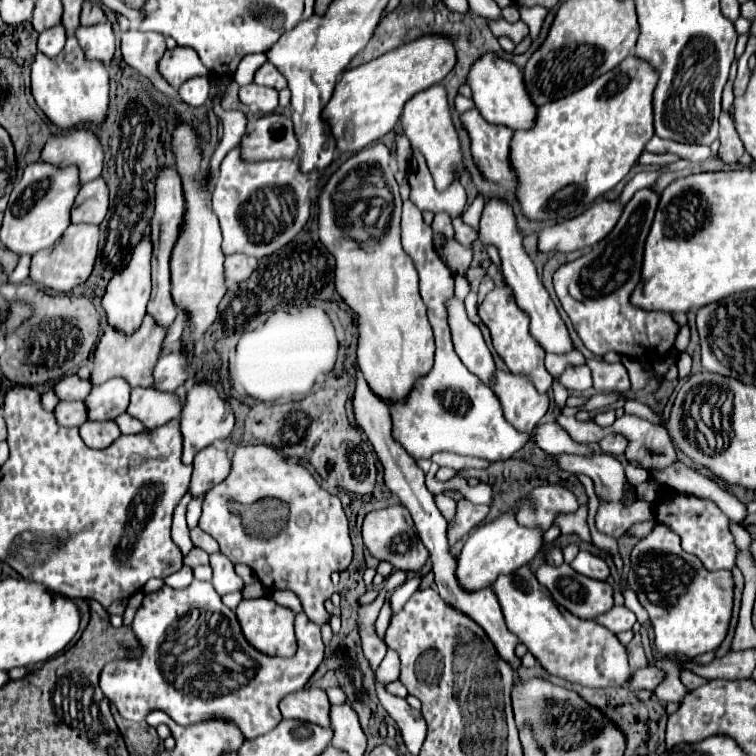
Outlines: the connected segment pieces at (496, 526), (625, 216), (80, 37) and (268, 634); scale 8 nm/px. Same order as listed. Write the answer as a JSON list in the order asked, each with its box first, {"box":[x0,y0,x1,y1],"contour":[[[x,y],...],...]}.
[{"box":[455,506,541,592],"contour":[[[515,506],[509,512],[495,518],[493,522],[483,524],[469,534],[461,554],[457,556],[457,568],[455,568],[457,582],[465,592],[477,592],[481,588],[491,588],[497,576],[515,572],[517,568],[529,564],[533,556],[539,552],[541,530],[519,526],[513,514],[515,514]]]},{"box":[553,190,679,366],"contour":[[[637,190],[625,204],[617,226],[601,242],[597,242],[591,252],[563,264],[553,274],[553,286],[563,310],[571,318],[573,328],[583,340],[585,348],[595,356],[617,352],[641,364],[653,366],[673,352],[675,336],[679,332],[679,324],[673,320],[673,316],[665,312],[645,312],[629,304],[629,292],[639,282],[643,246],[657,202],[659,194],[655,190]]]},{"box":[75,22,115,64],"contour":[[[111,22],[87,26],[87,28],[79,26],[75,36],[87,60],[99,60],[103,64],[111,62],[115,52],[115,36],[111,30]]]},{"box":[235,598,297,658],"contour":[[[255,598],[255,600],[241,600],[235,614],[239,618],[245,638],[257,650],[271,654],[271,656],[283,656],[283,658],[289,658],[295,654],[295,650],[297,650],[297,638],[295,638],[295,630],[293,630],[295,614],[289,608],[275,604],[275,600],[271,600],[271,598]]]}]

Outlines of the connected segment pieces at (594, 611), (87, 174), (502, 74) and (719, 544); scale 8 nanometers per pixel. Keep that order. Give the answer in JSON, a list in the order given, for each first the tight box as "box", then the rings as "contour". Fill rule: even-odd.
[{"box":[537,564,613,620],"contour":[[[543,564],[537,580],[551,592],[553,600],[583,620],[593,620],[613,608],[613,588],[603,580],[591,580],[575,574],[563,564],[559,568]]]},{"box":[39,130,103,184],"contour":[[[73,130],[65,136],[49,138],[45,148],[41,150],[39,160],[55,168],[77,166],[81,184],[97,178],[103,168],[101,146],[95,134],[89,130]]]},{"box":[467,52,535,130],"contour":[[[485,52],[481,58],[477,58],[471,64],[469,74],[467,74],[467,84],[473,92],[475,108],[481,112],[481,116],[487,122],[503,124],[511,130],[533,126],[535,106],[525,92],[525,86],[523,86],[523,80],[521,80],[521,70],[511,60],[501,58],[495,52]]]},{"box":[657,488,735,570],"contour":[[[661,488],[663,494],[673,494],[673,500],[669,504],[657,504],[657,522],[669,524],[683,540],[683,548],[689,554],[695,554],[707,570],[731,570],[735,566],[735,542],[733,534],[729,530],[729,518],[711,502],[701,500],[691,494],[679,494],[671,492],[667,488]]]}]

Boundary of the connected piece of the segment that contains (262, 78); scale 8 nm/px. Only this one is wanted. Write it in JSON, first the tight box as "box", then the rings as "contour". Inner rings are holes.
{"box":[253,62,287,90],"contour":[[[265,62],[265,64],[255,72],[253,82],[259,84],[259,86],[271,86],[271,88],[275,88],[275,90],[281,90],[281,88],[287,86],[287,84],[285,84],[285,78],[283,78],[283,76],[277,72],[277,68],[273,68],[273,64],[269,64],[269,62]]]}

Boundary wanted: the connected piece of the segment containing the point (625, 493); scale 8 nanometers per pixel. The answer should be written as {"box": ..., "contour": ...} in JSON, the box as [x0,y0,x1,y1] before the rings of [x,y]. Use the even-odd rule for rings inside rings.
{"box":[557,452,637,504],"contour":[[[597,452],[589,458],[561,454],[557,460],[557,466],[571,474],[579,472],[579,474],[589,476],[593,480],[595,494],[601,502],[623,504],[623,500],[635,502],[635,498],[637,498],[635,488],[631,488],[629,480],[625,478],[623,464],[617,458],[613,458],[611,454]]]}

